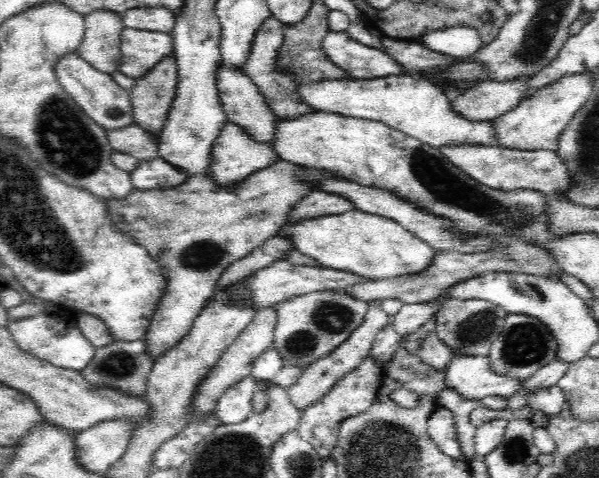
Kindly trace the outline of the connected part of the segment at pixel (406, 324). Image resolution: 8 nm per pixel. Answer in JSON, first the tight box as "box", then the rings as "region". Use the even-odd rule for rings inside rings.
{"box":[391,299,446,336],"region":[[[437,299],[428,303],[404,304],[400,312],[391,319],[392,326],[401,336],[412,334],[422,324],[435,317],[443,304],[446,302],[440,303]]]}

